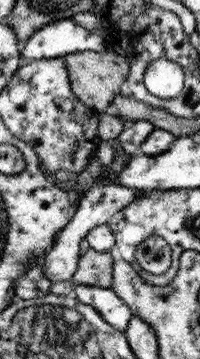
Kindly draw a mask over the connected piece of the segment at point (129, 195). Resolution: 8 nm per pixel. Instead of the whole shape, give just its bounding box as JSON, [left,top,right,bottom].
[42,183,142,284]

